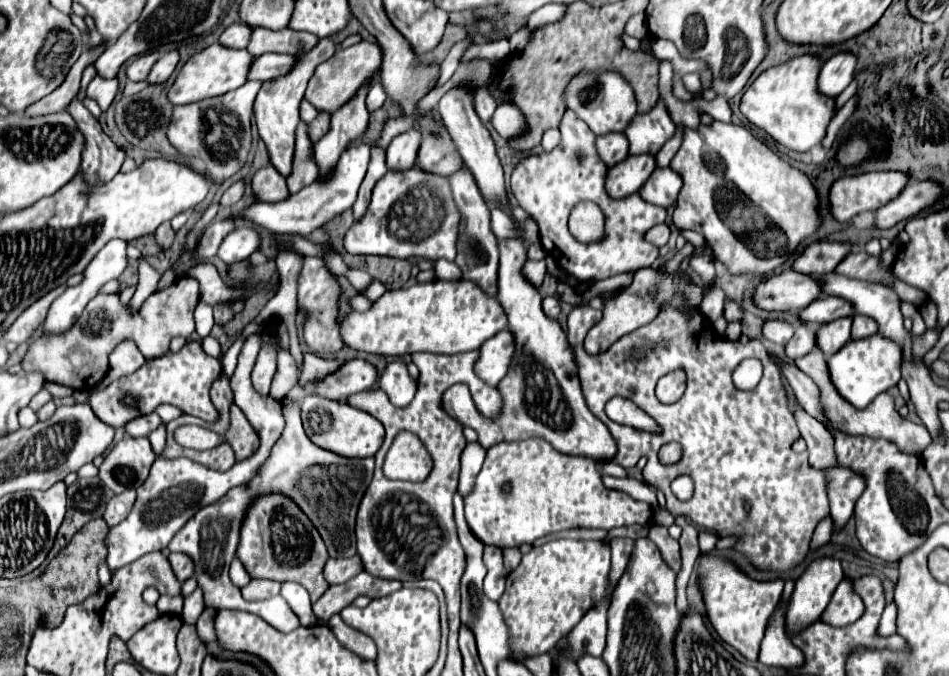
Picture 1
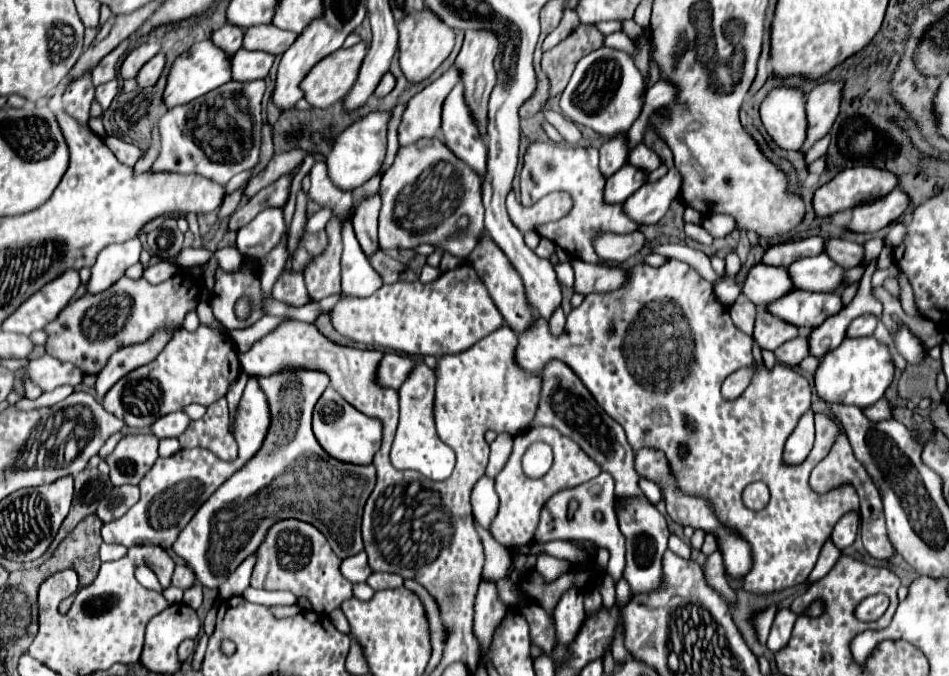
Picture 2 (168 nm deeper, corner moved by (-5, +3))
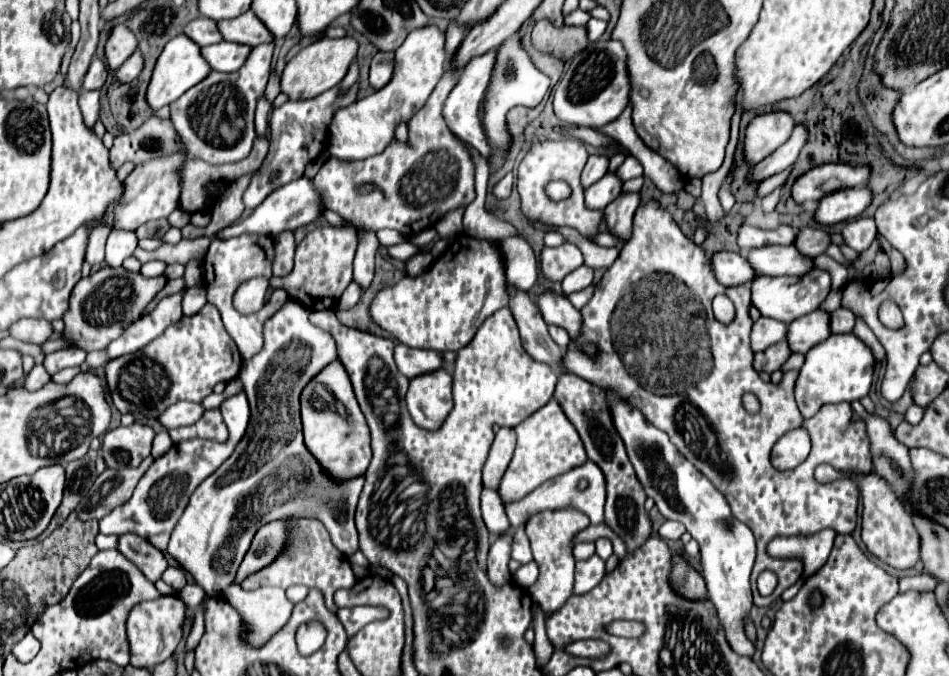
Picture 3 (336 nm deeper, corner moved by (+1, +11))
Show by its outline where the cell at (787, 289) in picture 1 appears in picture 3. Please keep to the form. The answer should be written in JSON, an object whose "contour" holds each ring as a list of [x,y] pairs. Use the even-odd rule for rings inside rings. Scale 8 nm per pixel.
{"contour":[[[717,252],[713,258],[713,270],[717,274],[717,280],[723,286],[739,286],[749,284],[757,278],[757,272],[749,264],[749,260],[735,252]]]}

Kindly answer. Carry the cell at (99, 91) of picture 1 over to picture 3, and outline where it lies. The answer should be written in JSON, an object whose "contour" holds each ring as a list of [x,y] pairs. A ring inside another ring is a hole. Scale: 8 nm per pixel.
{"contour":[[[89,90],[89,92],[81,92],[79,94],[79,108],[83,112],[85,124],[93,128],[97,116],[99,116],[99,90]]]}

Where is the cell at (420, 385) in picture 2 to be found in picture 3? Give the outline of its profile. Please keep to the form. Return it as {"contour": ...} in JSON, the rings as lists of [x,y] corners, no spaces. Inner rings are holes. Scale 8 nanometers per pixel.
{"contour":[[[443,368],[409,380],[405,396],[411,420],[425,430],[437,430],[453,408],[451,374]]]}

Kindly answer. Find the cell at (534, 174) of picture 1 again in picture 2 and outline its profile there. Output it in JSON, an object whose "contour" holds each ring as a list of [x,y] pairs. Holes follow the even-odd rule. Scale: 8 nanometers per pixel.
{"contour":[[[535,142],[527,148],[523,170],[521,170],[521,204],[533,206],[539,198],[555,190],[565,190],[573,196],[573,212],[569,212],[561,220],[541,224],[537,234],[549,238],[573,258],[579,258],[591,264],[617,266],[617,262],[601,262],[601,258],[595,254],[593,240],[597,232],[629,234],[629,232],[635,232],[639,226],[623,214],[621,204],[611,206],[603,202],[603,186],[605,186],[605,178],[599,172],[599,150],[597,148],[587,148],[587,150],[565,148],[565,146],[551,146],[545,142]]]}

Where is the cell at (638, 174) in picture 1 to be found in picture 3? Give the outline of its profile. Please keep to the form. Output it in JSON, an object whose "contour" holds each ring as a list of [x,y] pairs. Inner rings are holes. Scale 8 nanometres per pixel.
{"contour":[[[607,172],[599,182],[585,190],[585,204],[593,210],[603,210],[623,190],[623,180],[615,172]]]}

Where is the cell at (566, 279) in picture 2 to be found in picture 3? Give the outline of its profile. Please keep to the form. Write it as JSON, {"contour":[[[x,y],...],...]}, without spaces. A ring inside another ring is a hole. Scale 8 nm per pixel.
{"contour":[[[404,241],[398,245],[388,247],[388,255],[397,260],[405,261],[421,249],[409,241]]]}

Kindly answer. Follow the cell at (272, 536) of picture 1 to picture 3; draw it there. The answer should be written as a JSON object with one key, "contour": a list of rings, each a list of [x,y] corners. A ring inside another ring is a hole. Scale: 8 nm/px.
{"contour":[[[291,520],[287,524],[287,542],[283,552],[265,568],[259,572],[247,576],[241,586],[247,590],[253,590],[257,586],[279,586],[289,588],[295,584],[303,584],[307,588],[317,588],[323,592],[325,606],[331,612],[337,612],[337,606],[333,602],[333,594],[337,588],[349,588],[355,584],[355,574],[351,570],[351,564],[347,562],[345,554],[341,554],[329,540],[329,534],[325,526],[317,520]]]}

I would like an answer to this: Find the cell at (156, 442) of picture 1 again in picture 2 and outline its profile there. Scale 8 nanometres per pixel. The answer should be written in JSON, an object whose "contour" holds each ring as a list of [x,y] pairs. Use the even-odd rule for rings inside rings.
{"contour":[[[165,438],[165,440],[161,440],[161,444],[159,444],[159,456],[161,456],[161,458],[173,456],[177,450],[179,450],[177,438]]]}

